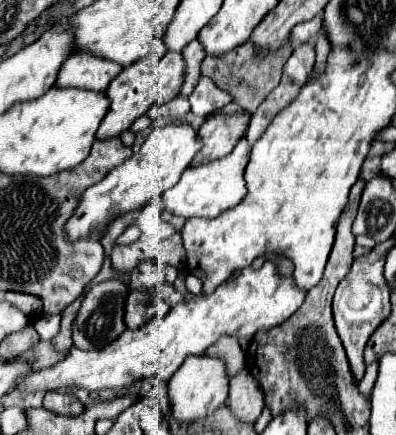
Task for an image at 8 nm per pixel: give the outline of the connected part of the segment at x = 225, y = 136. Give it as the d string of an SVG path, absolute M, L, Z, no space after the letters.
M248 112L232 116L226 114L208 116L208 120L198 130L198 140L202 142L202 148L198 150L190 166L200 166L204 162L228 156L234 150L238 138L246 132L248 122L250 122Z

